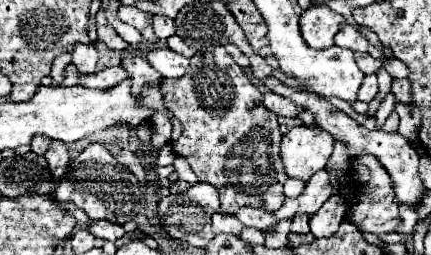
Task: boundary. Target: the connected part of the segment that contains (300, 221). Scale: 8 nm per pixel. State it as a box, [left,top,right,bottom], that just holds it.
[290,213,310,235]

